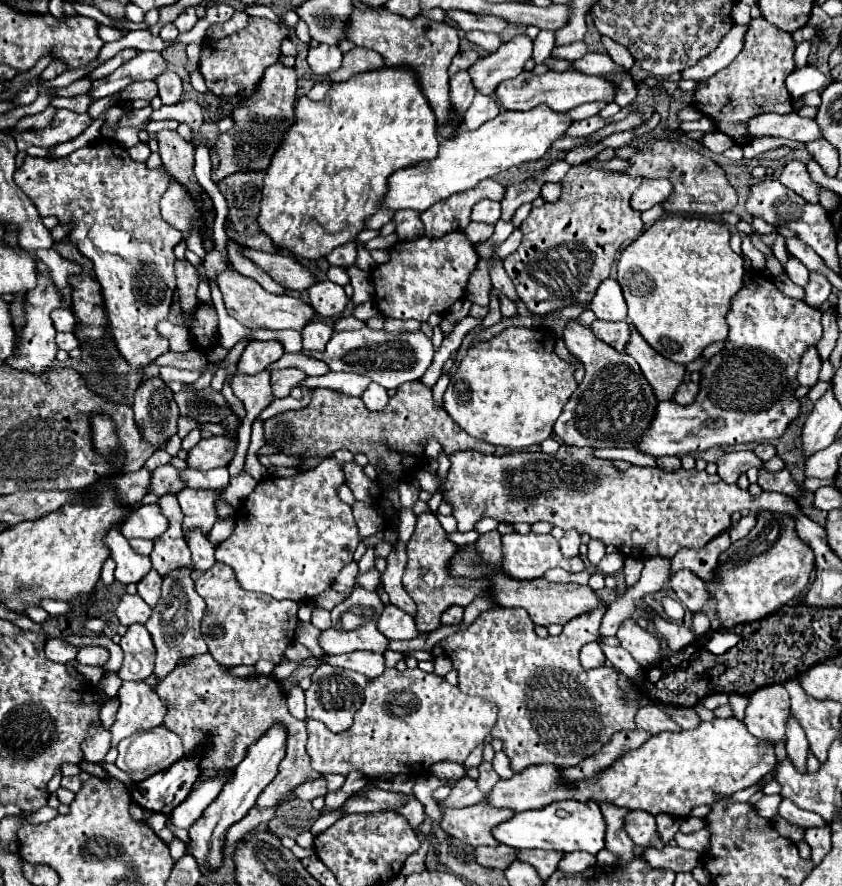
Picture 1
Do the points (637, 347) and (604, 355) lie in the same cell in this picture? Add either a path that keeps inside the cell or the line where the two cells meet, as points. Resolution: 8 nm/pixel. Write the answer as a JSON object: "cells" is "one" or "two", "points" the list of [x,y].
{"cells":"two","points":[[624,352],[637,361],[643,375],[651,384],[658,402]]}

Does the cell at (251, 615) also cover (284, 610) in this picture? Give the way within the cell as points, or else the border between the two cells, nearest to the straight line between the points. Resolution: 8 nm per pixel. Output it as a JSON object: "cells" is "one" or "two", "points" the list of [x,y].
{"cells":"one","points":[[283,609]]}

